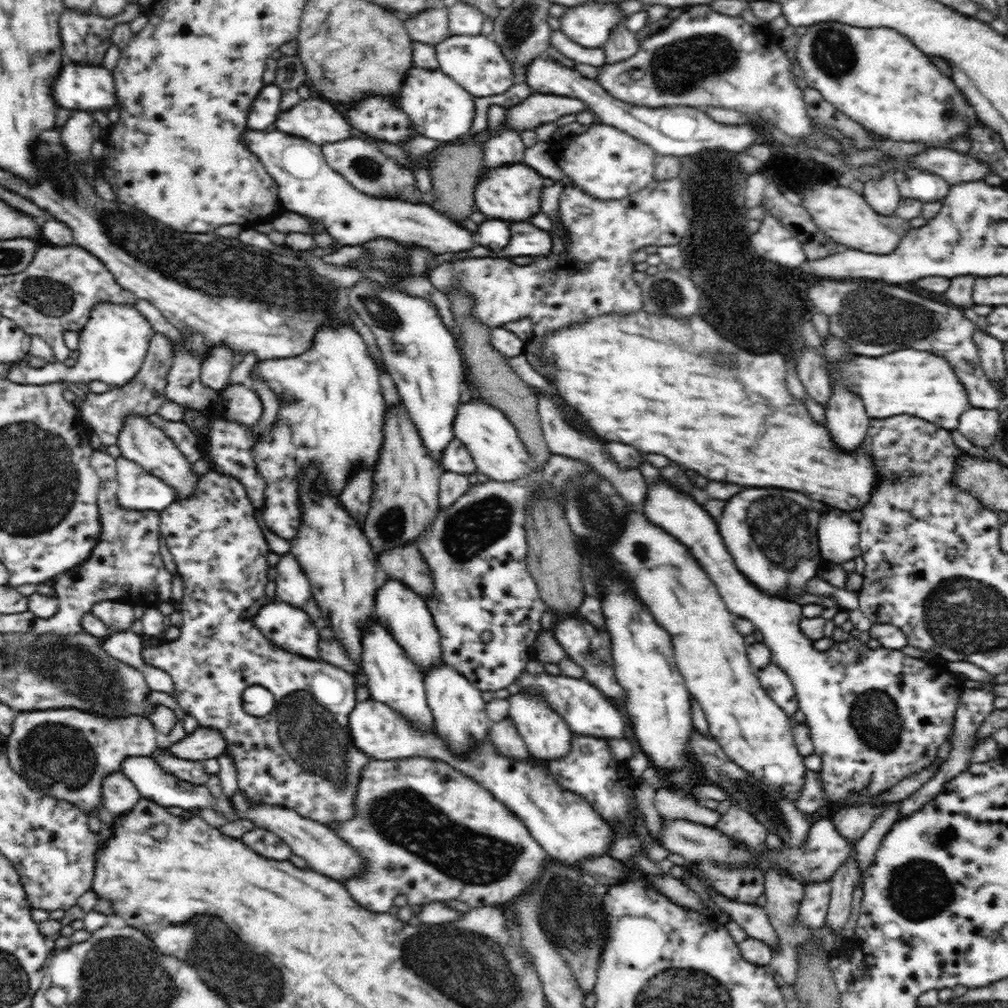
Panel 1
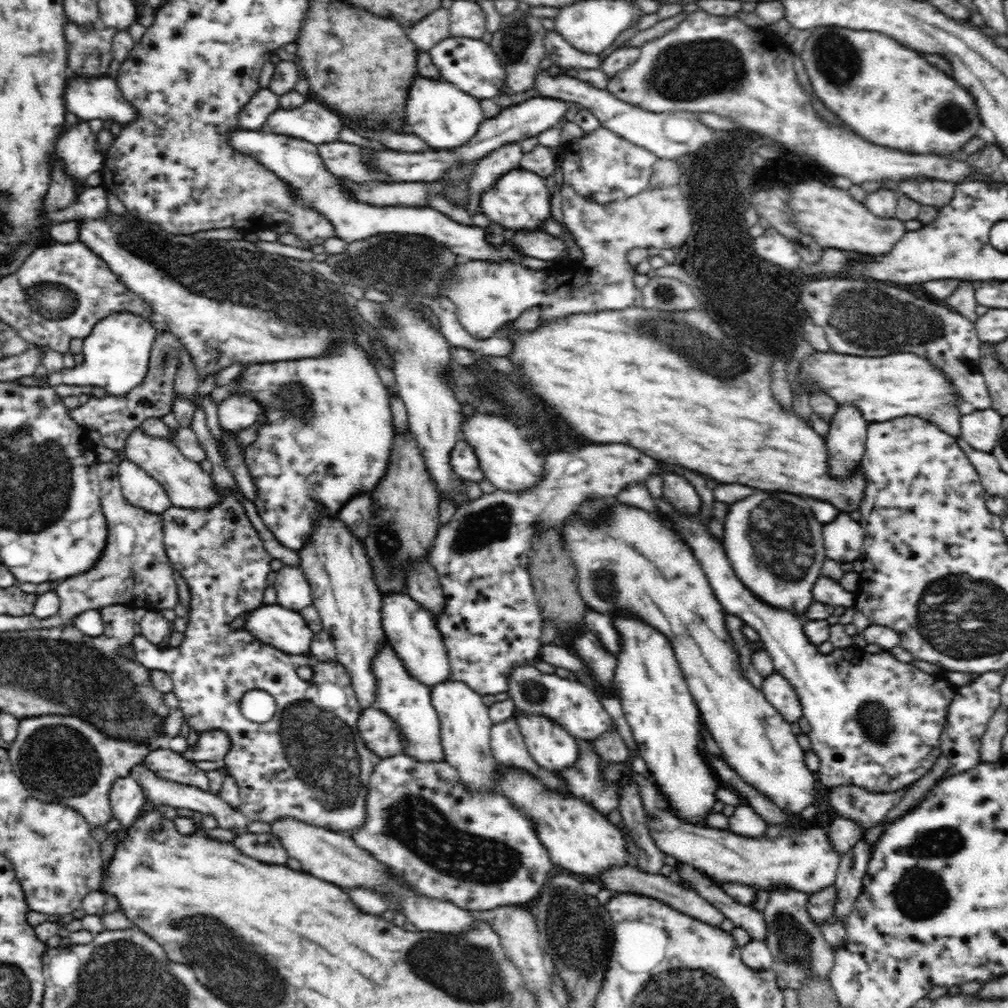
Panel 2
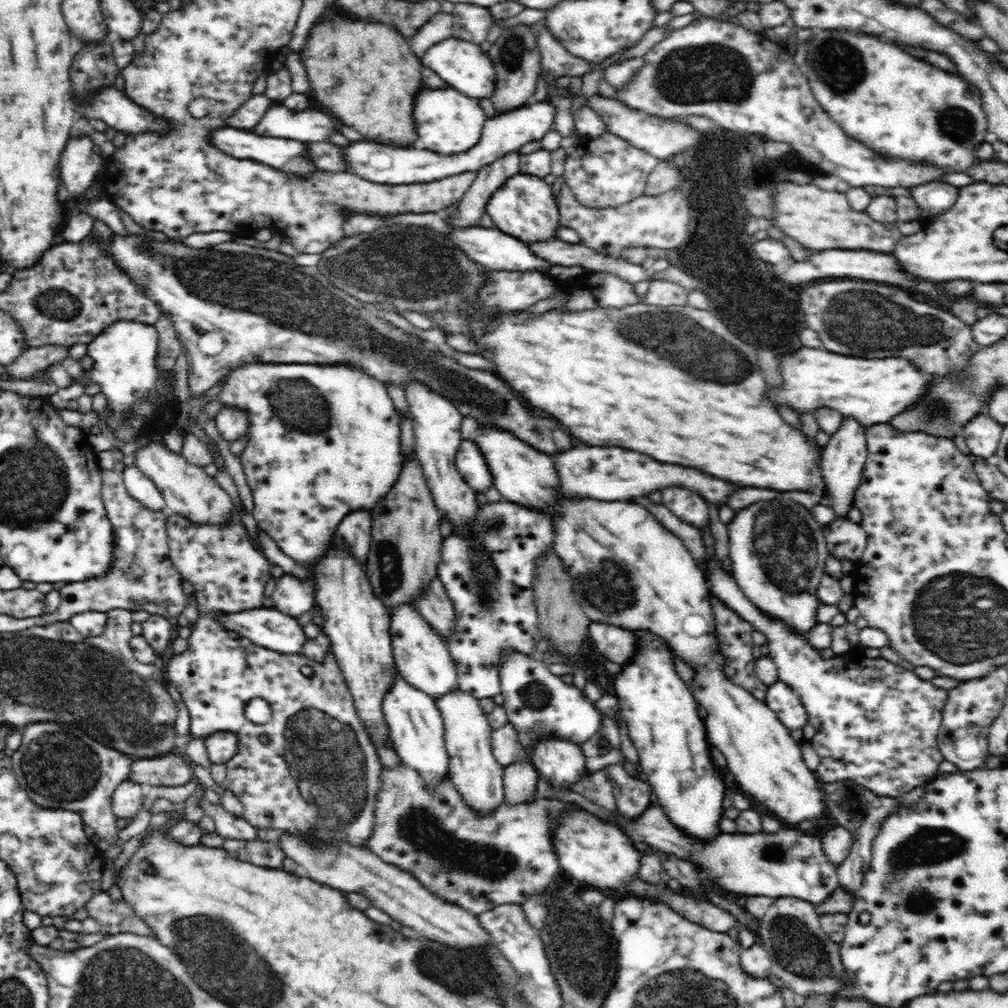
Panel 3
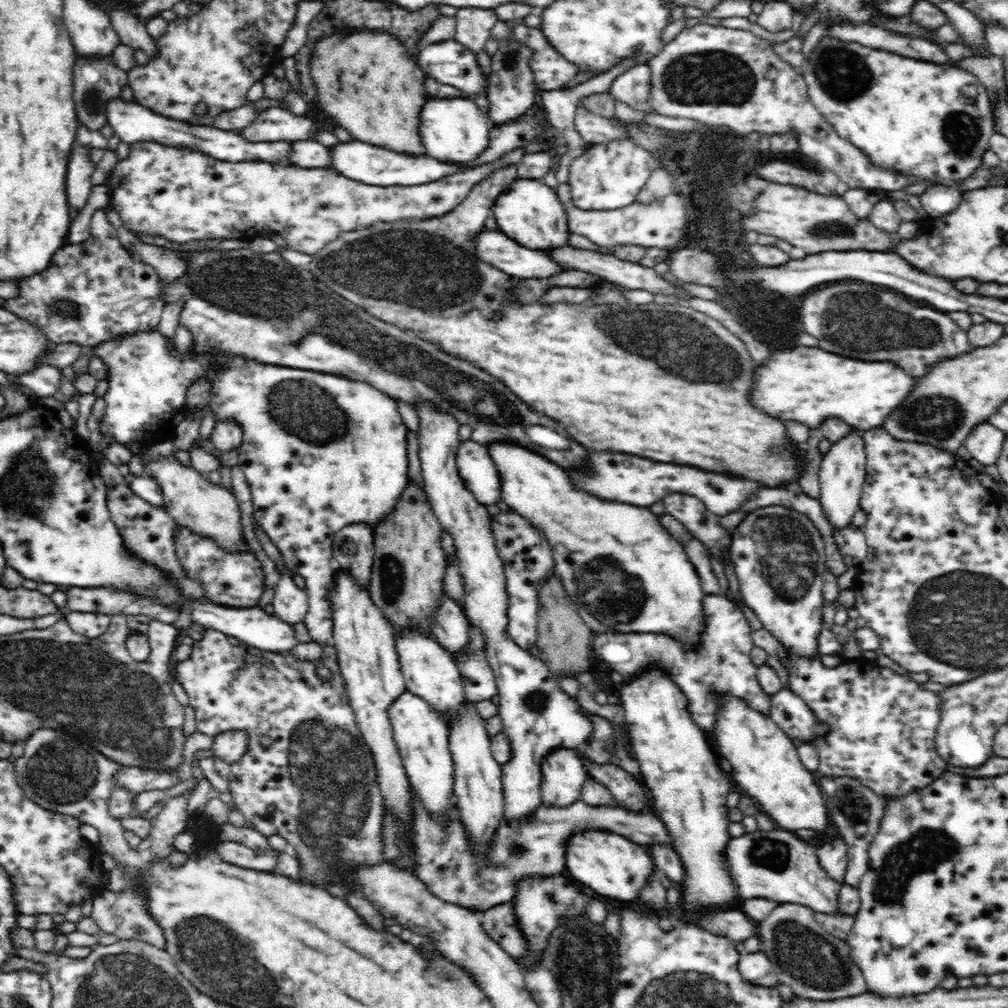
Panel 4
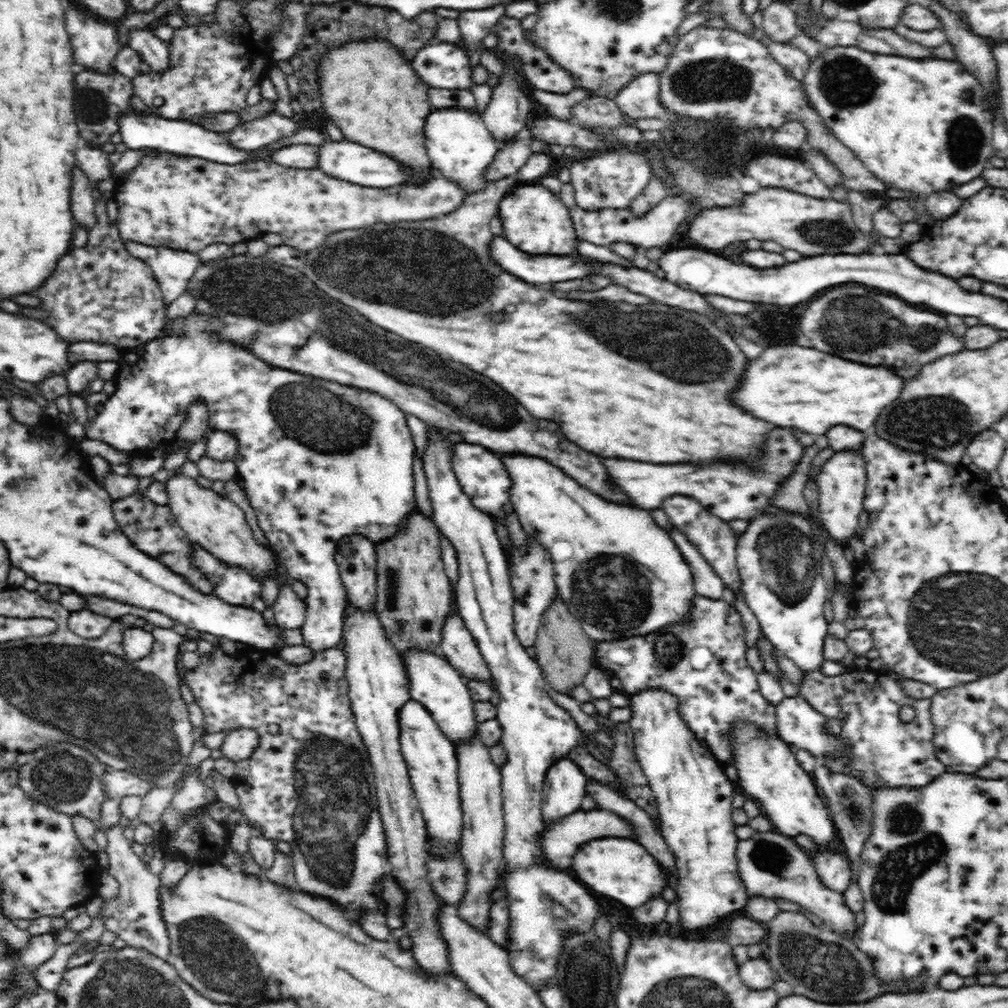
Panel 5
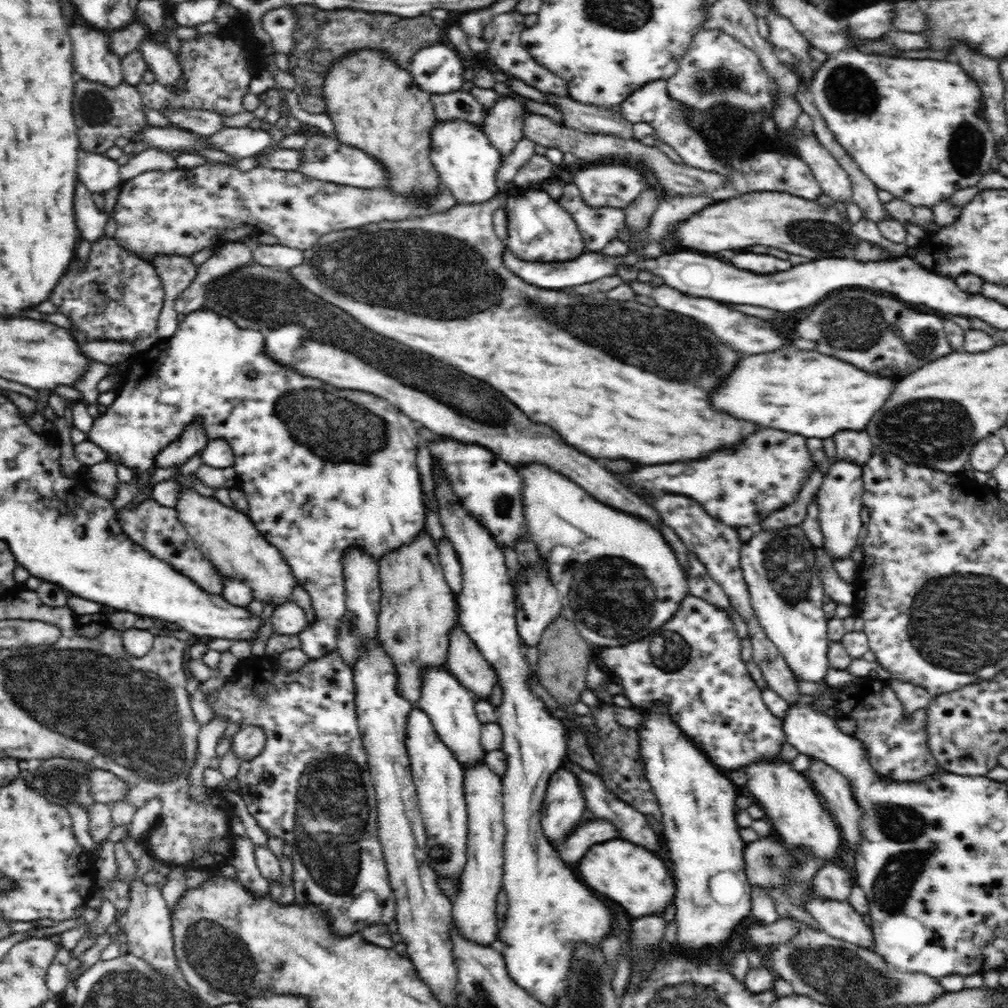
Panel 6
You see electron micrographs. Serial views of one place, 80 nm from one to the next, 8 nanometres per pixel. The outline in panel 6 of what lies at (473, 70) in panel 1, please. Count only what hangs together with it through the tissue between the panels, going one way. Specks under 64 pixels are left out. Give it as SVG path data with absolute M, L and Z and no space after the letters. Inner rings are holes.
M444 42L418 50L408 71L417 86L430 95L456 92L469 76L463 58Z

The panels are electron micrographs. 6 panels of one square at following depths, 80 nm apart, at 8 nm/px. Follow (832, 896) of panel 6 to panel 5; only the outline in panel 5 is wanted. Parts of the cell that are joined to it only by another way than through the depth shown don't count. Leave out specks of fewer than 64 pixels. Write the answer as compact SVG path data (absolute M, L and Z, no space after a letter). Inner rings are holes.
M829 849L817 850L815 857L815 869L817 877L836 892L844 892L852 883L850 864L840 853Z

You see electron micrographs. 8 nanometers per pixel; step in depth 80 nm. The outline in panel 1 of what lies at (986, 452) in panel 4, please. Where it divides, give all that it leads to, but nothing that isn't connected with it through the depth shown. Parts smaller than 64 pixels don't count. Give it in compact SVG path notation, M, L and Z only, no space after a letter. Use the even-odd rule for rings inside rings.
M970 407L960 415L958 430L970 442L980 444L980 447L988 448L994 442L1000 426L999 410Z

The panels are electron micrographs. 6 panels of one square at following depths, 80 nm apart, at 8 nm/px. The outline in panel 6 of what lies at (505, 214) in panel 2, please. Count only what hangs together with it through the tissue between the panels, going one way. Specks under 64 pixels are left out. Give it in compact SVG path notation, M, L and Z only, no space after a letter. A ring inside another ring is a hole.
M542 188L522 189L515 197L506 196L508 212L507 248L520 260L544 263L569 262L587 252L572 216Z

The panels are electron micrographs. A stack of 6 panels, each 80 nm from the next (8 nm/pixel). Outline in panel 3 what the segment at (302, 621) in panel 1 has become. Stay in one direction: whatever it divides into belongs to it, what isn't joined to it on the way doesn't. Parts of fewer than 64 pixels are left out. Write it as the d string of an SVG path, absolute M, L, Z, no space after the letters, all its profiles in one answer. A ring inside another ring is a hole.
M262 606L257 609L243 610L232 614L220 613L215 618L226 630L234 630L239 636L251 640L258 646L284 654L300 653L302 645L308 640L296 618L292 618L274 607Z

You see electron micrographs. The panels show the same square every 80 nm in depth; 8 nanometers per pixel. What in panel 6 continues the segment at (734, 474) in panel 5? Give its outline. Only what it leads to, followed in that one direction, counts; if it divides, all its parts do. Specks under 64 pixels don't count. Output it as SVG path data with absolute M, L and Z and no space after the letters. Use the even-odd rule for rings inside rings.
M758 430L750 434L740 446L724 448L716 454L696 462L676 462L664 466L640 466L630 474L630 482L648 494L684 494L702 504L702 508L714 518L724 520L732 528L758 526L756 504L768 500L768 506L790 505L798 500L798 494L806 483L814 466L813 456L806 447L806 437L788 434L782 430Z

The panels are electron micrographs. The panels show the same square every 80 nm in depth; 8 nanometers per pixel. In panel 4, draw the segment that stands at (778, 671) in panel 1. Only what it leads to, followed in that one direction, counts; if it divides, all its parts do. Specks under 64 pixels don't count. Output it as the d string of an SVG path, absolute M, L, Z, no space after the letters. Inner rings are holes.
M782 688L771 697L772 709L770 717L791 740L812 745L815 742L814 731L817 729L817 719L802 697L792 690Z

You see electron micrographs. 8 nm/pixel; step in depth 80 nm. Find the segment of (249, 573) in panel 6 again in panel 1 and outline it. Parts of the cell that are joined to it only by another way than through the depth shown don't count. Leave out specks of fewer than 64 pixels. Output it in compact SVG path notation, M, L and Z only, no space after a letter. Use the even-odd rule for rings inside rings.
M139 414L126 416L120 428L120 434L118 434L117 445L122 457L143 466L146 472L171 486L177 494L175 500L194 496L194 490L196 490L200 477L192 471L192 463L184 457L182 451L171 438L168 438L168 435L149 421L148 416L139 416Z

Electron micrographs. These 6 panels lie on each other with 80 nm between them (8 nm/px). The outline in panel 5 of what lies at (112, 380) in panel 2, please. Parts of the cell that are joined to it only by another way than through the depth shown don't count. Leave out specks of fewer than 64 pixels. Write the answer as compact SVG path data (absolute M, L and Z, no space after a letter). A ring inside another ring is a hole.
M194 311L185 317L184 334L165 335L148 342L146 345L135 347L134 349L120 350L118 358L118 372L115 376L115 391L108 396L103 403L103 410L100 411L94 420L86 426L86 437L92 440L100 440L124 452L130 460L137 455L146 454L162 445L169 445L175 438L181 424L186 418L186 412L190 404L201 400L206 404L209 414L209 430L223 430L231 432L238 441L239 450L237 451L235 461L237 466L237 475L244 481L245 494L254 509L260 530L264 532L271 548L277 553L279 559L283 562L285 570L289 576L297 582L302 582L308 589L308 595L305 599L307 604L306 618L304 624L299 628L303 636L303 644L311 648L314 653L322 650L328 650L340 645L342 641L342 628L344 628L344 608L346 608L347 592L343 585L341 574L339 573L338 563L335 561L336 548L338 542L344 536L352 534L363 534L374 545L390 540L402 526L402 520L414 514L417 510L416 499L414 498L414 466L415 444L410 432L410 427L406 424L406 413L400 410L396 403L380 396L378 393L354 388L352 386L342 386L337 382L322 380L312 377L308 374L298 374L291 370L284 370L268 364L246 349L245 346L231 344L221 338L224 323L220 319L202 315Z

